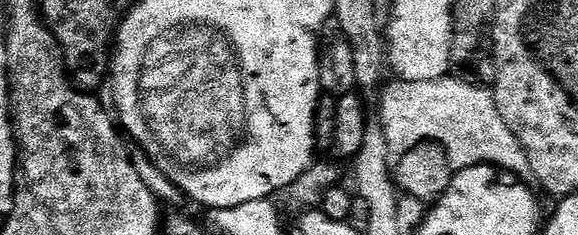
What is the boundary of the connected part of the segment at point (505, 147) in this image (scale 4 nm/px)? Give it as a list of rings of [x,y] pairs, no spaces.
[[[446,75],[439,81],[393,79],[387,85],[380,90],[379,120],[387,135],[390,158],[398,159],[407,155],[421,141],[437,141],[446,149],[447,159],[454,172],[467,167],[493,165],[526,183],[533,181],[527,151],[515,144],[511,127],[507,127],[503,115],[499,115],[492,88],[480,89],[480,84],[453,75]]]

